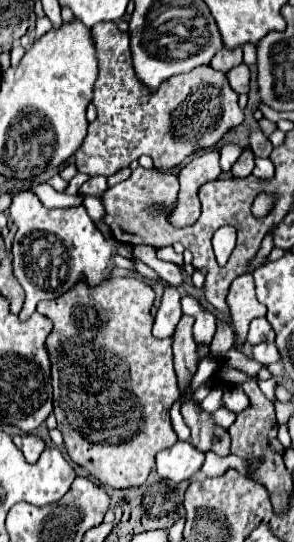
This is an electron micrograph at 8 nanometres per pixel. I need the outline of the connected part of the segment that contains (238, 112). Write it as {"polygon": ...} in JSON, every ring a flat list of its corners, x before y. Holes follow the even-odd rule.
{"polygon":[[101,22,91,28,93,40,97,46,97,58,99,58,99,78,95,82,95,96,93,104,97,108,97,120,89,124,89,132,75,152,75,166,79,172,85,172,89,176,111,176,119,172,121,168,129,166,133,160,139,160,139,156,147,154,153,158,155,168,159,170,171,170,179,166,187,156,213,148,223,134,239,126,243,122,243,110,237,104,237,94,227,82,227,76,223,72,213,70,211,66,193,68,187,74,173,76,165,80,155,94,149,94,147,88,139,82,135,76,133,64,131,64,131,50,129,50,129,34,119,32,115,22],[187,100,187,114,177,114,177,124,173,120,173,112]]}

